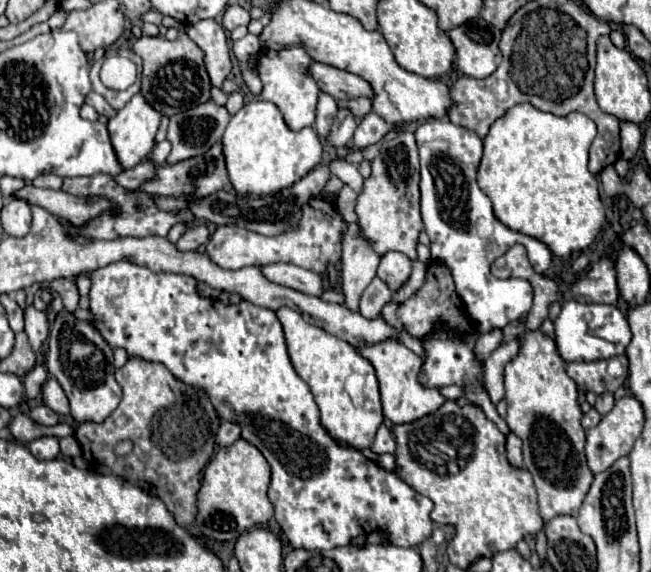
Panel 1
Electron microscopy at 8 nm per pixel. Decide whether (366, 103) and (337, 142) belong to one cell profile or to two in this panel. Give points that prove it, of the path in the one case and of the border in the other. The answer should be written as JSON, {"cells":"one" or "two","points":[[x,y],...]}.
{"cells":"two","points":[[339,107],[348,108],[348,110],[350,110],[350,112],[354,114],[355,119],[357,119],[358,122]]}

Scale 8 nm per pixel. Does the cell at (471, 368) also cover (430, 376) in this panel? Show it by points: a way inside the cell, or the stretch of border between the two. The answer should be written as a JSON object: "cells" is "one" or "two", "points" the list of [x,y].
{"cells":"one","points":[[446,365]]}

